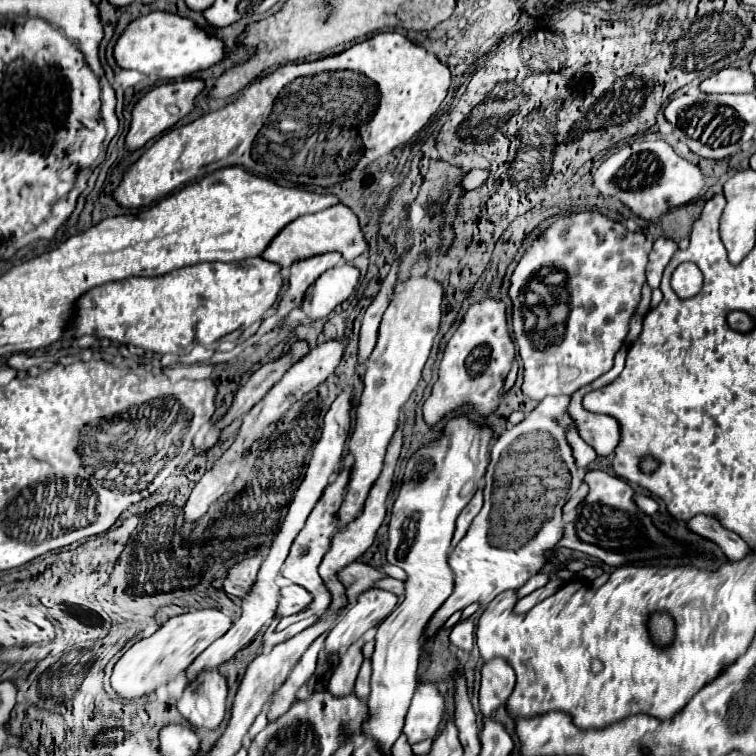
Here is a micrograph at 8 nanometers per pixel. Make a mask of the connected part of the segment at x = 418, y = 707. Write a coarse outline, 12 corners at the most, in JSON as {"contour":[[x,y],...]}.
{"contour":[[432,683],[416,689],[404,733],[434,739],[444,723],[444,695]]}

